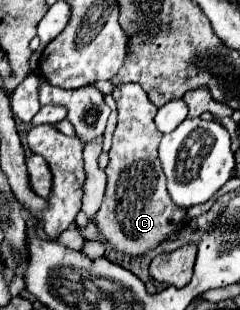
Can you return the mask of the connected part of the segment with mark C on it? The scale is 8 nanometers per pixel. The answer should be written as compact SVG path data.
M139 83L119 85L111 95L117 103L119 123L113 133L109 165L105 167L105 197L93 223L117 251L127 255L143 255L147 249L157 247L165 237L171 237L183 229L185 209L173 205L165 187L165 175L157 157L157 147L163 135L153 123L157 107L149 101Z

